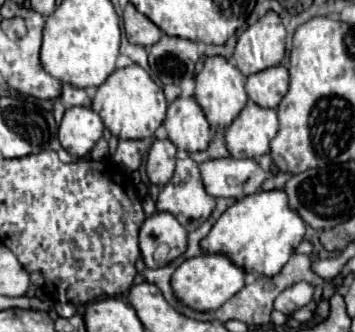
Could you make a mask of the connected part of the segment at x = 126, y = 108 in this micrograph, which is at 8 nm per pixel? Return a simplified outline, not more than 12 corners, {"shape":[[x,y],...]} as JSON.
{"shape":[[140,65],[116,69],[92,109],[118,139],[162,125],[166,97]]}

